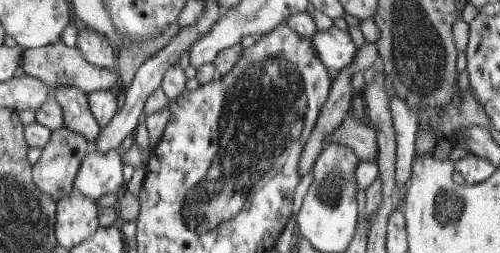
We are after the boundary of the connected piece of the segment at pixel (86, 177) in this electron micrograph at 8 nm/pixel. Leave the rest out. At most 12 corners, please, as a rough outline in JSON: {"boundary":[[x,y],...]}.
{"boundary":[[90,148],[74,191],[97,200],[118,193],[123,162],[117,148]]}

